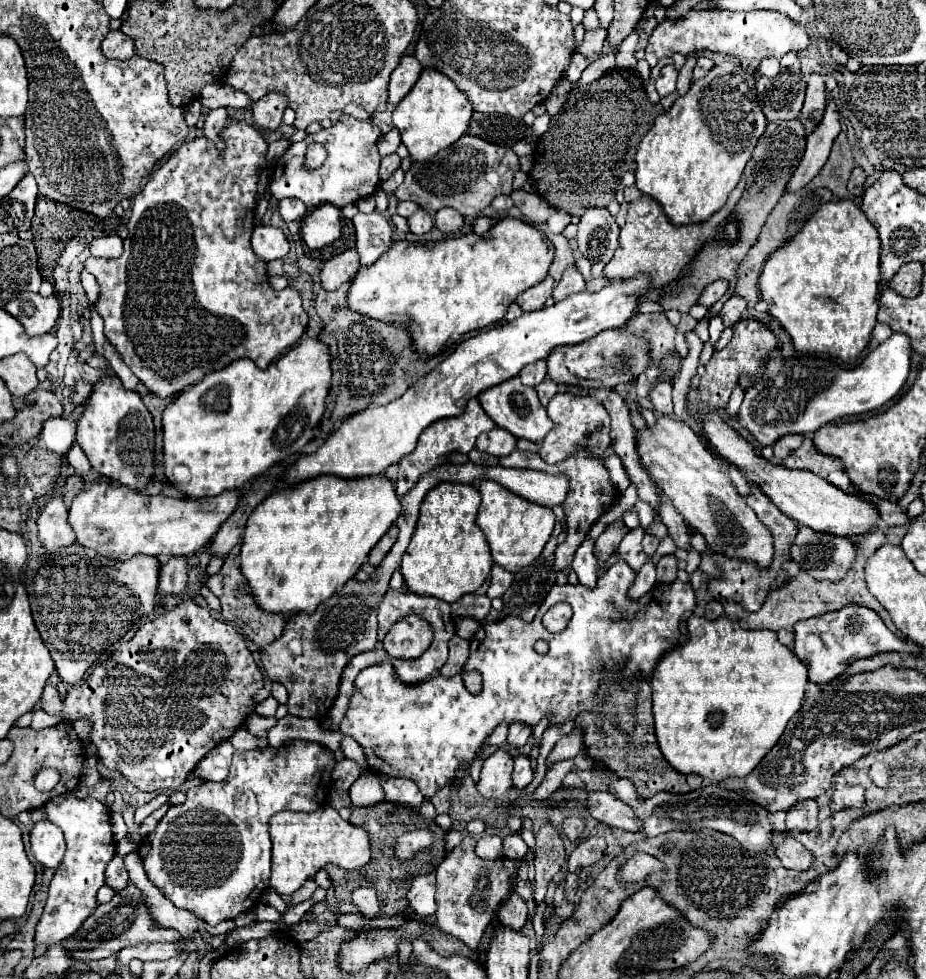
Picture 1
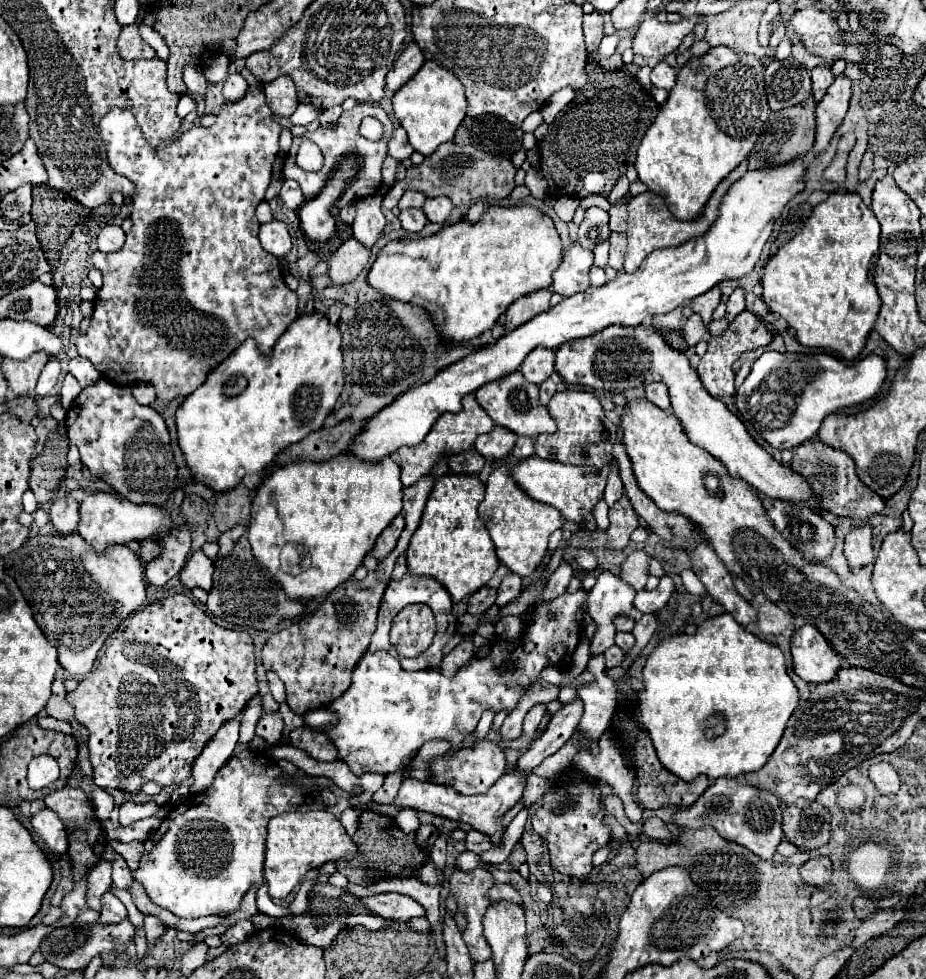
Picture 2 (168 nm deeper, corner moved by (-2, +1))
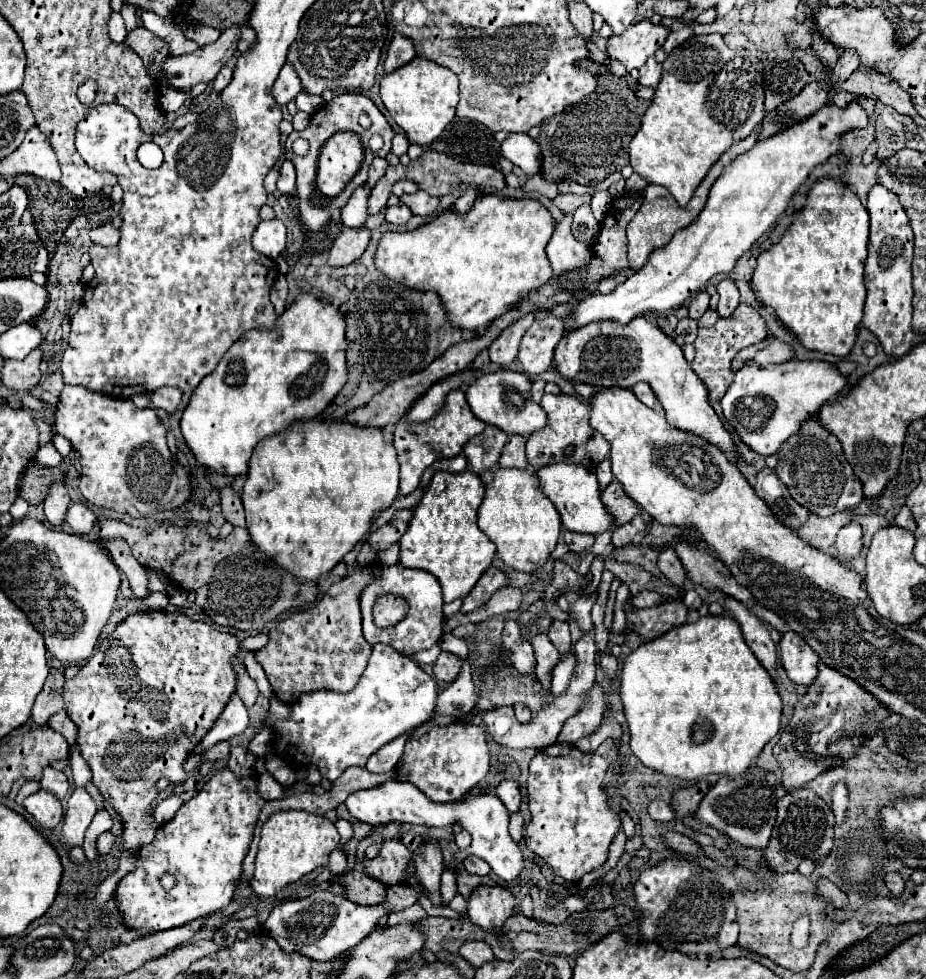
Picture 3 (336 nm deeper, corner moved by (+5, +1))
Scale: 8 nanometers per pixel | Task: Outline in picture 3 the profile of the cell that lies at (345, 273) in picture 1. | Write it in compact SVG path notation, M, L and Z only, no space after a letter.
M345 228L335 238L335 242L329 250L327 264L329 266L347 266L347 264L359 260L369 244L369 238L371 238L371 232L367 228L361 228L361 230Z

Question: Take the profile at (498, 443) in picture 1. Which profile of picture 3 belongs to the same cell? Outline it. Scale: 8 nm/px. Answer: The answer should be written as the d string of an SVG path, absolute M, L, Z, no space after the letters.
M487 426L481 434L471 438L463 448L463 454L467 456L471 470L475 474L481 474L485 470L495 468L505 442L507 434L495 426Z

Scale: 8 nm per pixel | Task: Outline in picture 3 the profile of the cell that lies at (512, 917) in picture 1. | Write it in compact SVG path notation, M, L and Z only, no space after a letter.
M457 870L457 886L459 886L459 894L469 900L469 896L473 894L473 890L477 886L485 884L485 876L475 876L475 874L469 874L467 870Z

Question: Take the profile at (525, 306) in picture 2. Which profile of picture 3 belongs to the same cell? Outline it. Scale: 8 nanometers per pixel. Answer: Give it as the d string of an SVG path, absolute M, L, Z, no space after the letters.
M529 312L529 314L523 314L517 322L509 324L505 330L501 330L501 334L489 346L489 356L491 356L493 364L507 366L517 356L521 338L529 330L533 320L535 320L535 312Z

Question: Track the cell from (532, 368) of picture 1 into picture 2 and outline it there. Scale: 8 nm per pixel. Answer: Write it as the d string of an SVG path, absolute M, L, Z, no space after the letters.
M538 346L536 350L532 350L522 366L520 366L520 372L524 374L524 378L532 384L540 384L544 382L546 378L550 378L554 374L554 354L556 350L554 348L546 348L546 346Z

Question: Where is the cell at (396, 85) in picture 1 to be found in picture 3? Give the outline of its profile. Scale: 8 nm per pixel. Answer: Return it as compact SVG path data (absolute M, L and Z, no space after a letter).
M395 34L393 36L393 42L389 46L389 52L387 52L387 58L385 58L385 72L391 72L391 70L397 70L401 68L403 64L409 64L411 60L415 58L415 50L413 50L413 42L403 36L403 34Z

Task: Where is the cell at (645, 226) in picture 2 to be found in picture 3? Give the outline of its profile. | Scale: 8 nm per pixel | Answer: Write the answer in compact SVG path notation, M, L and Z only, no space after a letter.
M755 128L753 134L747 136L745 140L733 144L733 146L719 158L719 162L707 172L707 176L703 178L703 182L699 184L697 192L693 194L693 198L689 200L687 206L679 206L679 204L675 202L675 198L671 196L671 192L665 190L665 188L661 188L661 186L649 184L649 186L645 188L643 204L641 204L641 208L637 210L637 214L633 216L633 220L631 220L629 226L627 226L627 238L629 238L629 254L627 254L627 258L629 258L629 268L631 268L631 270L639 270L639 268L647 262L647 256L649 256L655 248L665 246L677 230L687 228L687 226L699 216L701 208L705 206L705 202L707 202L707 198L709 198L709 190L711 190L713 182L721 176L721 172L725 170L725 166L729 166L729 162L733 162L733 158L737 158L739 154L743 154L743 152L747 152L747 150L751 150L751 148L755 146L757 134L759 134L759 128Z

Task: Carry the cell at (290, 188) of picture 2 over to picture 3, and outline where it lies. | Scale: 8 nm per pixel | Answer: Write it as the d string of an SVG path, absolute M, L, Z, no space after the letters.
M285 160L281 164L279 170L279 180L277 180L277 190L281 194L293 194L295 192L295 168L289 160Z

